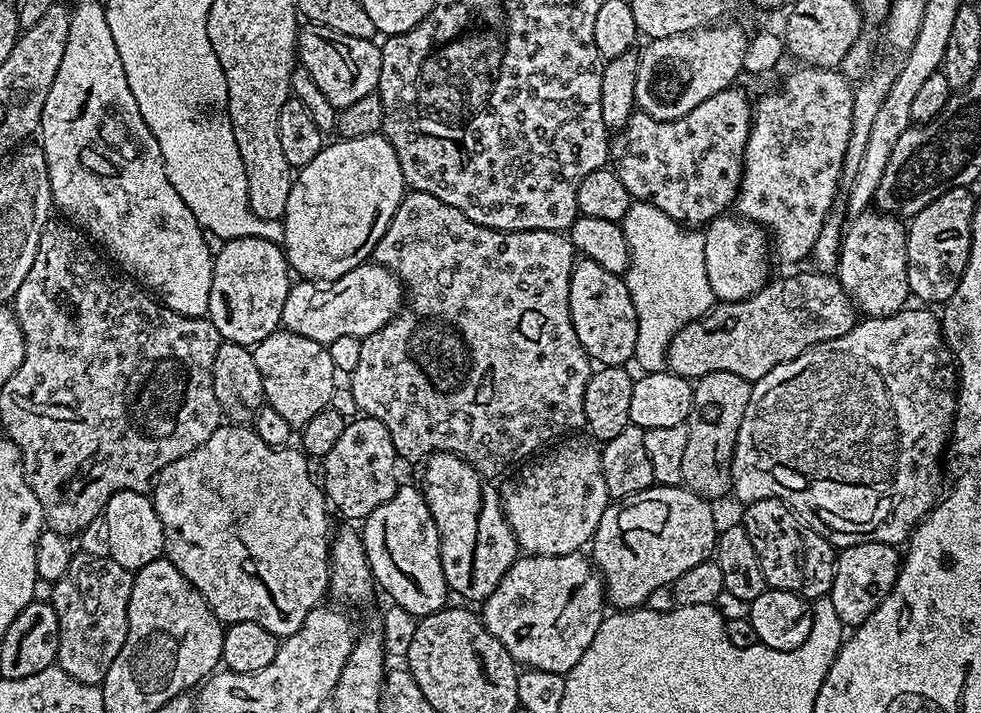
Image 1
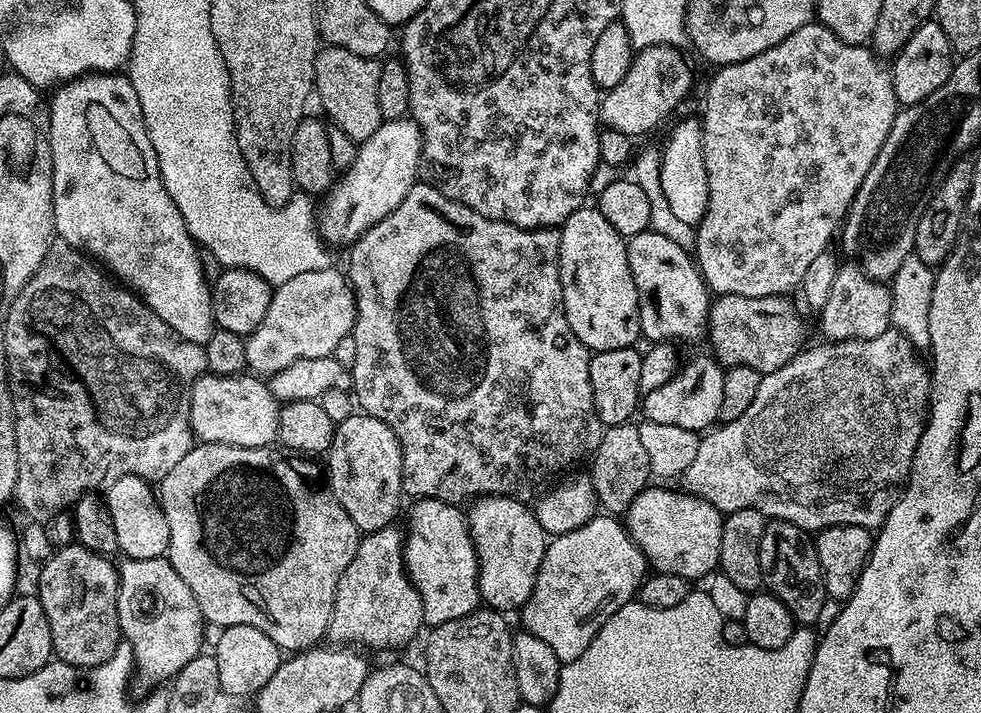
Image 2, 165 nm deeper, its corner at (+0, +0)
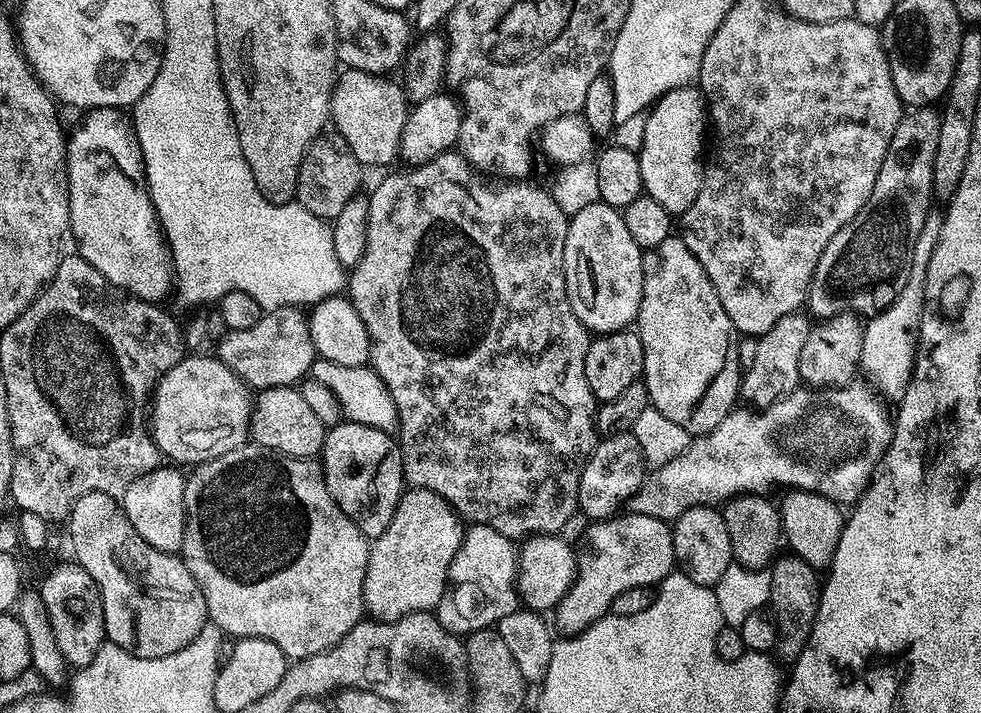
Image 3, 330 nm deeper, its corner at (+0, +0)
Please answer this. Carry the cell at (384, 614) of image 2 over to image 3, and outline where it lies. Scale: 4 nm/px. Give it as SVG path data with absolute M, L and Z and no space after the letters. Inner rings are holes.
M409 487L400 497L394 518L381 536L371 541L364 579L364 607L374 620L397 620L406 614L432 612L448 586L448 567L462 539L461 521L448 503L425 488Z

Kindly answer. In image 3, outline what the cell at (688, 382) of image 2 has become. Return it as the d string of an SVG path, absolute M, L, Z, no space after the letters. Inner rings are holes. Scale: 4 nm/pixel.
M670 235L666 242L658 242L658 246L644 252L642 302L634 328L642 338L642 379L648 388L651 407L666 414L666 418L670 418L675 425L682 426L682 430L693 437L714 430L714 426L718 426L718 422L722 422L722 418L726 418L737 407L742 369L738 358L740 346L736 327L730 322L730 314L722 310L722 302L718 302L714 286L710 278L706 278L706 270L702 270L698 258L690 254L690 246L686 246L679 235Z

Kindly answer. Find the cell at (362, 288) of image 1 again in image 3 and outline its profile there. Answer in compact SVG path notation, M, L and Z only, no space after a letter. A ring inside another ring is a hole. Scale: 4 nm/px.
M299 307L274 308L265 311L250 330L227 331L218 341L218 359L238 374L249 389L286 388L309 375L316 347L308 329L309 317Z

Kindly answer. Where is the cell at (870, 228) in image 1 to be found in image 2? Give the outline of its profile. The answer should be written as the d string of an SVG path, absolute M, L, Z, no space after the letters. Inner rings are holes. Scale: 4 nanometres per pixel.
M844 262L836 269L834 286L830 286L830 298L826 298L826 306L819 309L820 332L825 341L837 340L865 340L866 338L878 338L878 334L889 331L892 328L892 290L887 283L872 280L864 273L859 264Z

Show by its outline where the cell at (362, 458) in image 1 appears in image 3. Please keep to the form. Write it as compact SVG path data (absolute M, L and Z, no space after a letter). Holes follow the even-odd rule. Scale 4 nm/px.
M344 420L324 433L322 467L326 486L342 514L346 514L364 536L381 536L386 526L390 526L400 497L406 491L399 443L374 426Z

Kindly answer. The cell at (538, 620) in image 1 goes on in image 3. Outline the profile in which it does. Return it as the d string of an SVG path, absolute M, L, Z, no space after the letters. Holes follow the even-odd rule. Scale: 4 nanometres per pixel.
M633 511L624 515L587 525L580 548L578 544L575 549L576 578L554 609L554 628L561 637L577 636L596 620L609 615L614 598L618 598L622 590L634 590L634 586L652 588L674 570L676 555L669 521Z

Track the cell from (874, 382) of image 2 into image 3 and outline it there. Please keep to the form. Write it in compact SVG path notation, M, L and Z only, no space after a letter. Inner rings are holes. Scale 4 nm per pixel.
M860 382L853 383L851 386L820 386L815 390L808 386L801 386L797 388L796 391L791 392L789 396L783 396L778 402L774 402L769 408L749 410L744 406L737 407L735 410L729 412L726 418L722 418L722 422L718 422L718 426L714 426L714 430L704 433L703 436L695 437L695 439L689 443L688 448L682 450L682 454L678 454L676 458L671 459L670 462L667 462L666 465L661 468L649 471L647 475L645 475L638 494L634 494L634 498L630 502L631 511L637 512L638 514L646 514L650 518L674 522L679 516L686 514L686 510L690 510L691 508L723 506L727 504L728 501L733 500L735 496L768 494L771 493L771 488L784 488L783 490L795 490L798 492L813 492L819 496L830 498L841 506L855 505L856 501L859 500L860 497L864 495L865 490L868 489L868 485L872 483L878 469L883 465L884 456L888 453L888 447L892 441L892 433L894 431L893 417L890 415L890 412L887 412L887 410L880 405L881 397L877 395L875 391L873 392L874 393L868 388L863 388Z

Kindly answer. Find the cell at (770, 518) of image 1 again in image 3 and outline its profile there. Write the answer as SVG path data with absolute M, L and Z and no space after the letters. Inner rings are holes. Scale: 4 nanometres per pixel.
M791 554L777 555L770 568L770 615L776 625L776 647L781 661L794 662L808 645L820 605L822 580L817 569ZM772 608L772 609L771 609ZM784 659L784 660L783 660Z

